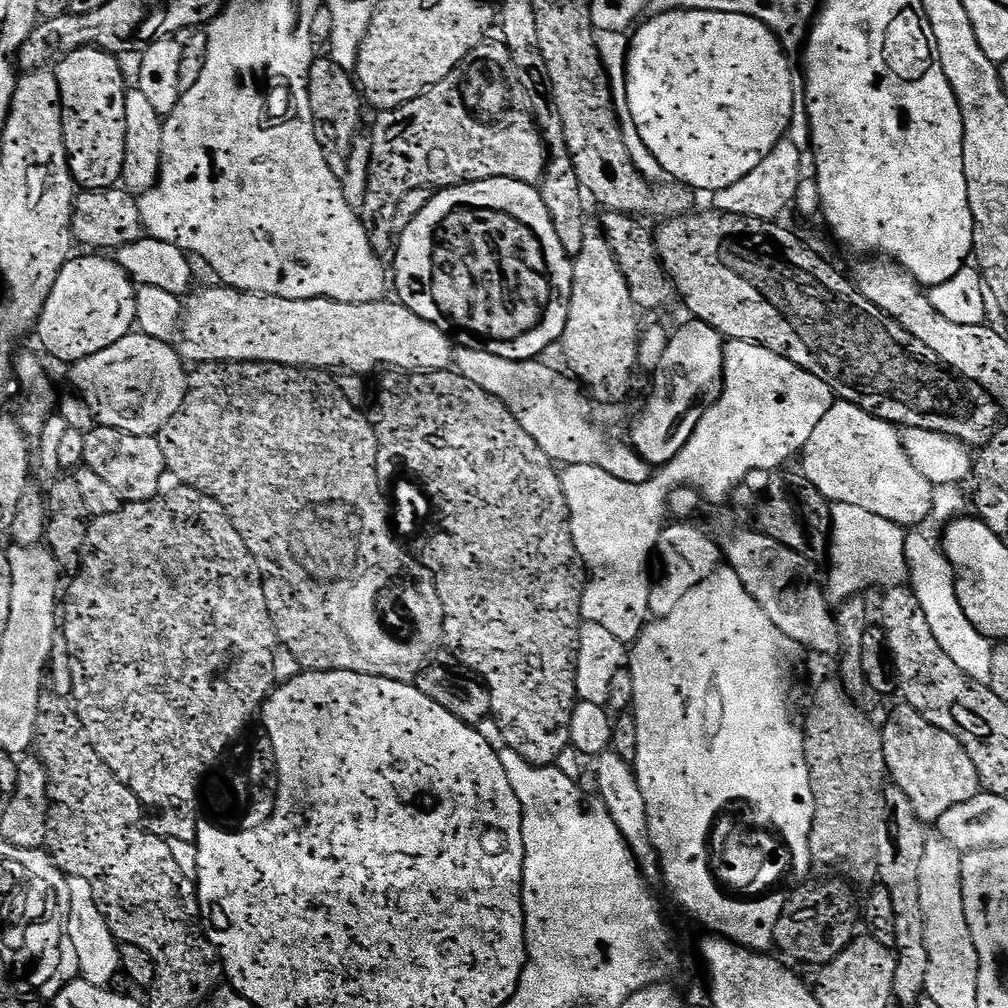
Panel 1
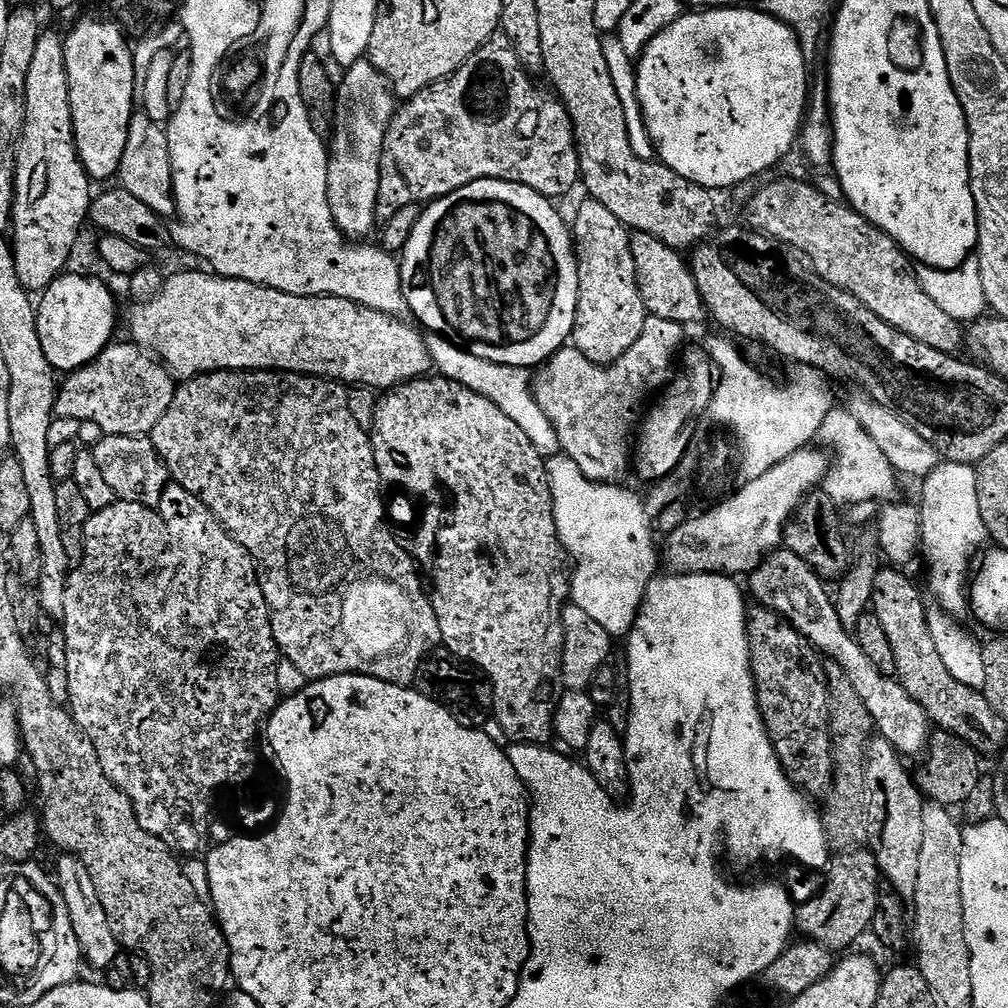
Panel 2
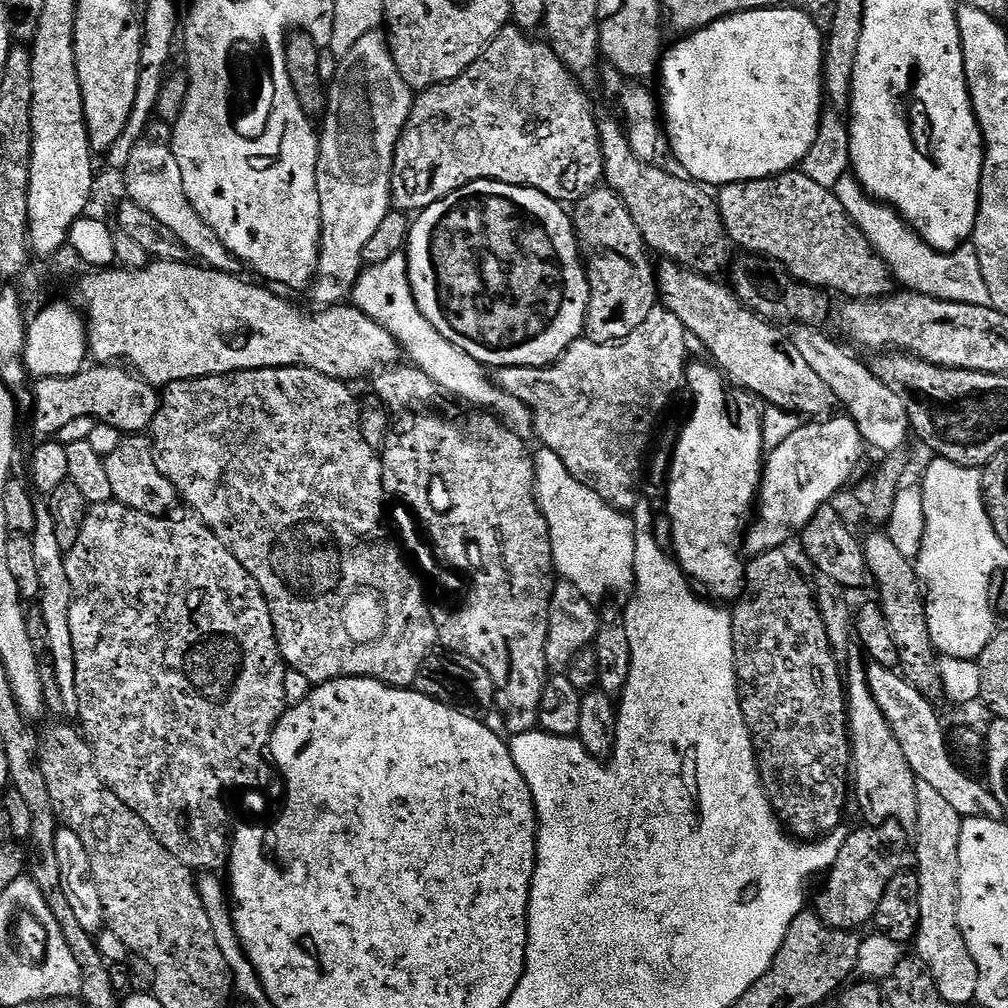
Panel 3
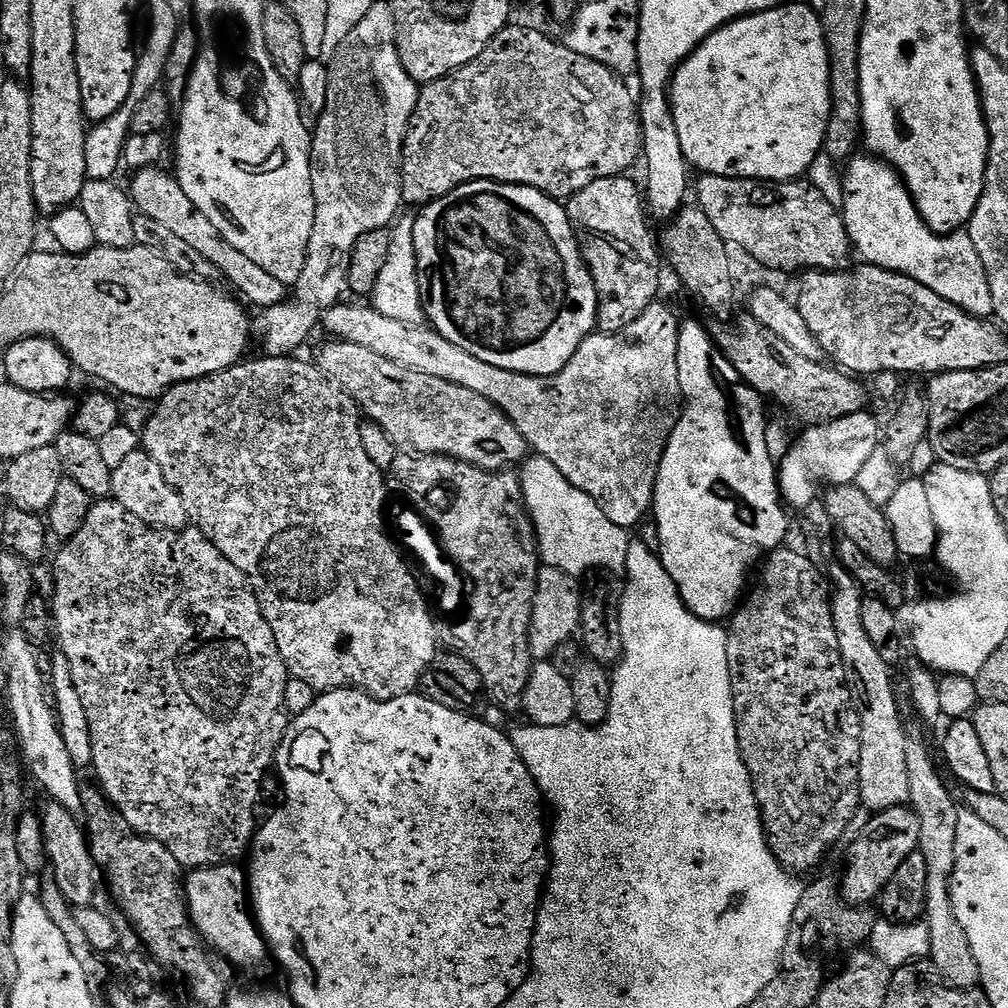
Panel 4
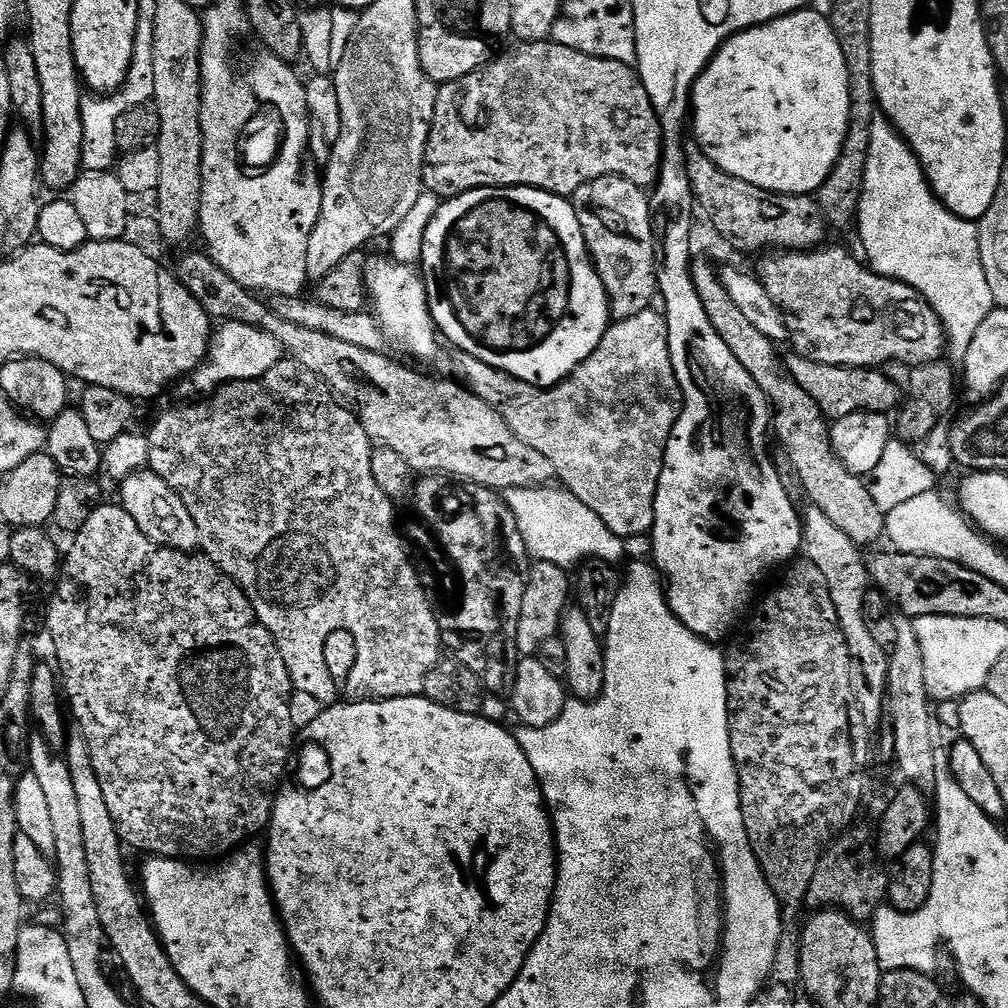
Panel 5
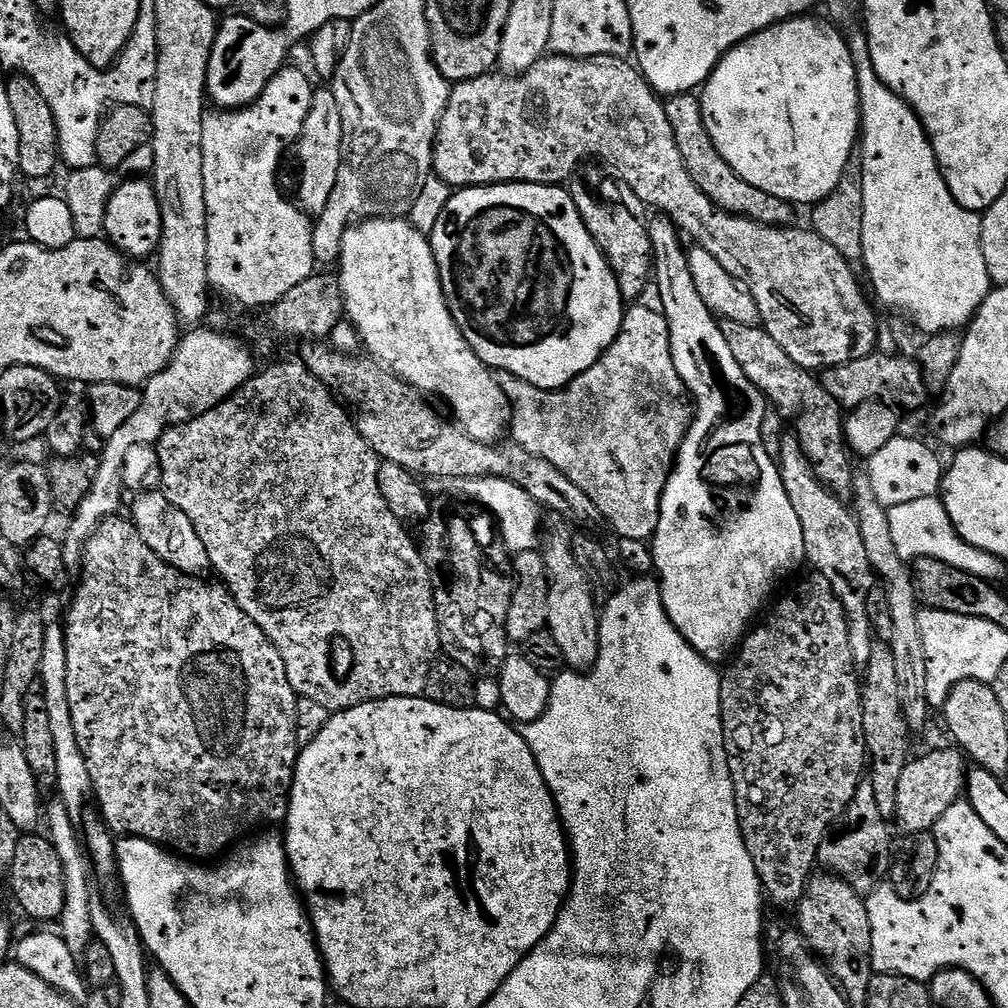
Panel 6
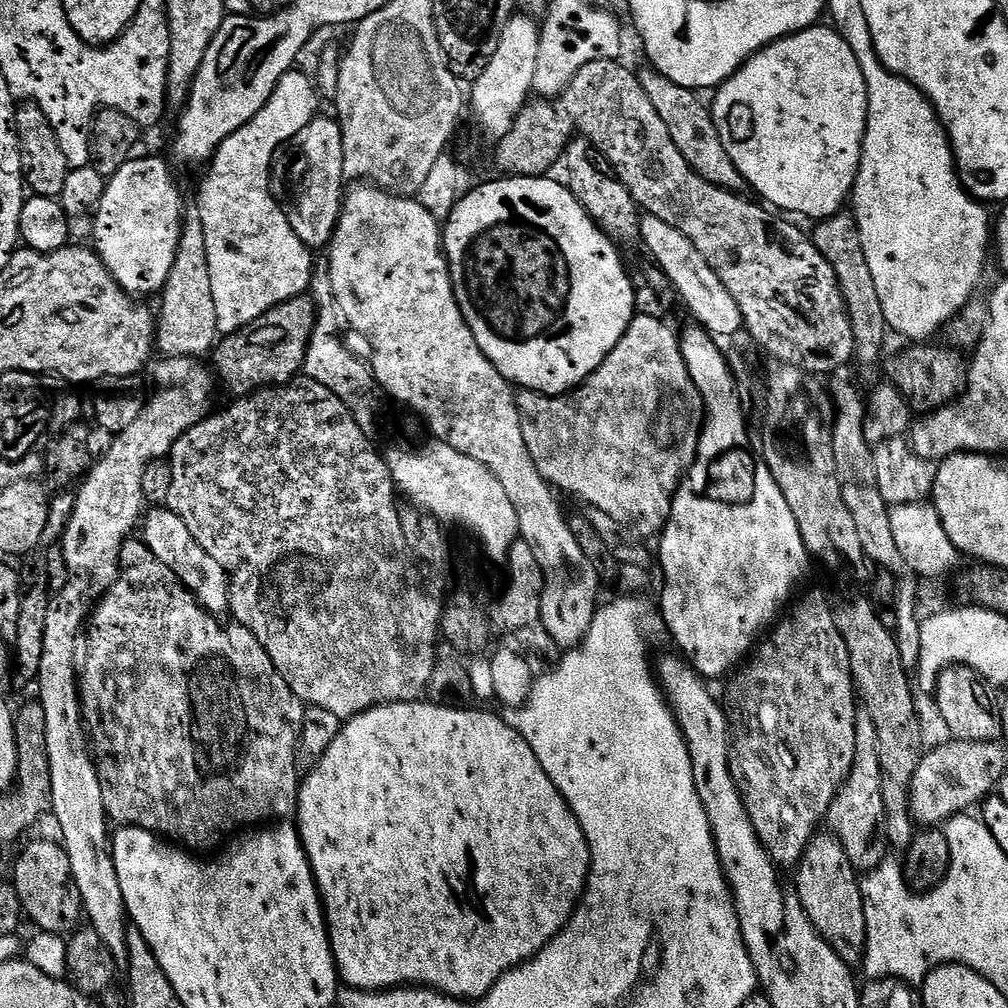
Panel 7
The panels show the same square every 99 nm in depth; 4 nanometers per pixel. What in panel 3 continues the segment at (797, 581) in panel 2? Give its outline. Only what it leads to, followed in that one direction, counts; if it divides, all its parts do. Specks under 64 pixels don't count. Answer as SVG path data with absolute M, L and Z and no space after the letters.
M869 663L867 665L867 684L870 686L870 692L874 696L874 700L878 704L878 708L882 710L882 714L885 715L887 722L890 724L891 730L894 732L896 739L898 740L898 744L902 748L902 754L906 757L906 762L910 762L910 770L916 775L917 780L921 780L922 782L928 783L929 786L932 787L933 790L938 790L938 794L942 794L942 798L946 798L947 804L953 810L958 810L958 814L966 820L970 818L986 818L987 820L1004 820L1006 816L1006 810L1002 806L1002 802L998 802L998 798L994 798L994 794L992 793L992 789L988 787L987 783L981 782L980 784L976 780L971 780L970 777L967 776L966 773L960 772L960 768L958 765L955 764L954 761L948 757L950 755L950 740L949 737L946 735L946 730L944 734L944 724L940 721L940 716L936 713L937 705L933 703L933 701L929 700L928 697L924 696L918 689L913 686L913 684L909 683L901 673L898 673L895 669L890 669L884 666L878 666L877 664Z

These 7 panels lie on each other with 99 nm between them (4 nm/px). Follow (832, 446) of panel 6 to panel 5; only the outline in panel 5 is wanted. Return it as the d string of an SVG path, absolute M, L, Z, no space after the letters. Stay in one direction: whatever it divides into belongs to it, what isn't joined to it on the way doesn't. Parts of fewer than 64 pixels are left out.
M697 259L692 265L692 277L694 286L698 290L698 298L702 298L702 306L706 310L706 318L718 330L718 338L730 346L730 354L742 362L742 367L754 382L758 382L758 390L768 403L770 413L770 428L776 432L776 440L784 447L804 492L808 495L807 503L811 507L822 510L838 530L846 533L855 544L867 546L876 539L883 537L886 532L886 513L878 510L874 498L870 498L870 490L867 483L861 477L855 476L850 469L834 454L832 449L832 433L830 424L820 414L820 407L794 382L794 378L788 373L785 357L780 357L777 341L766 338L762 330L758 330L750 323L742 310L726 294L724 284L720 281L717 265L707 264L706 261Z

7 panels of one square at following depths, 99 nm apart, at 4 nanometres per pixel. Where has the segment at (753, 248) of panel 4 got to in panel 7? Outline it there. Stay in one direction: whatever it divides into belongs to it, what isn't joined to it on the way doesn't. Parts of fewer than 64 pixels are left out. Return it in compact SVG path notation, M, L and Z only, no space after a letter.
M651 66L645 67L645 69L645 72L639 73L640 85L642 90L646 90L646 98L650 98L650 102L654 102L654 110L658 110L658 118L662 118L662 122L666 122L666 130L670 130L670 138L674 138L674 146L678 146L678 154L682 154L682 158L686 158L690 167L706 182L719 188L726 188L729 192L743 193L746 188L744 175L736 169L734 162L730 162L730 154L726 154L726 146L722 146L722 138L716 129L711 107L707 103L703 104L696 97L699 95L693 89L678 86L678 82L670 82L670 78L666 78Z

